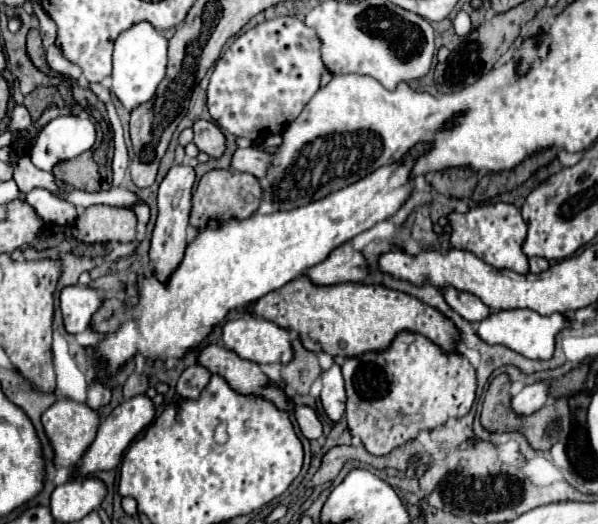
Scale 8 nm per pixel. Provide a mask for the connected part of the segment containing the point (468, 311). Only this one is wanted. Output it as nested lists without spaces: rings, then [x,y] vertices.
[[[443,287],[441,293],[443,293],[445,301],[449,303],[449,307],[451,307],[453,311],[457,311],[463,319],[471,321],[471,323],[483,319],[483,315],[489,315],[487,305],[485,305],[479,297],[475,297],[475,295],[471,295],[471,293],[457,291],[457,289],[453,289],[453,287]]]

